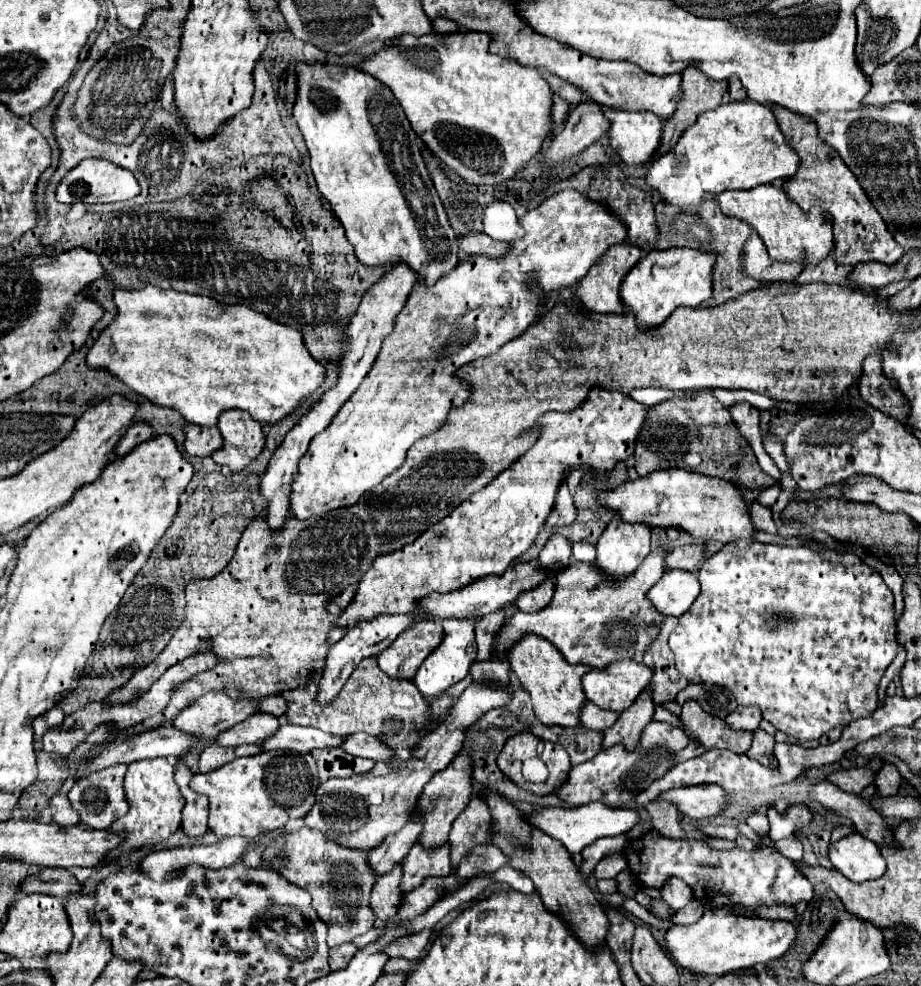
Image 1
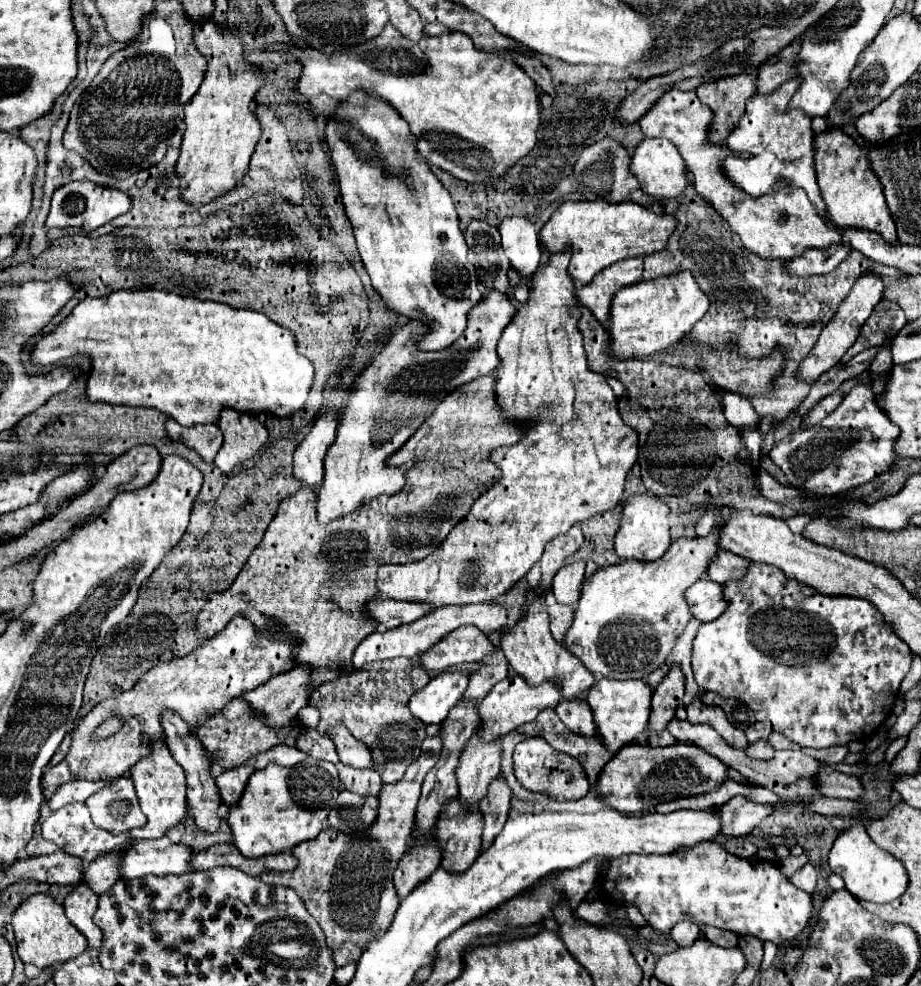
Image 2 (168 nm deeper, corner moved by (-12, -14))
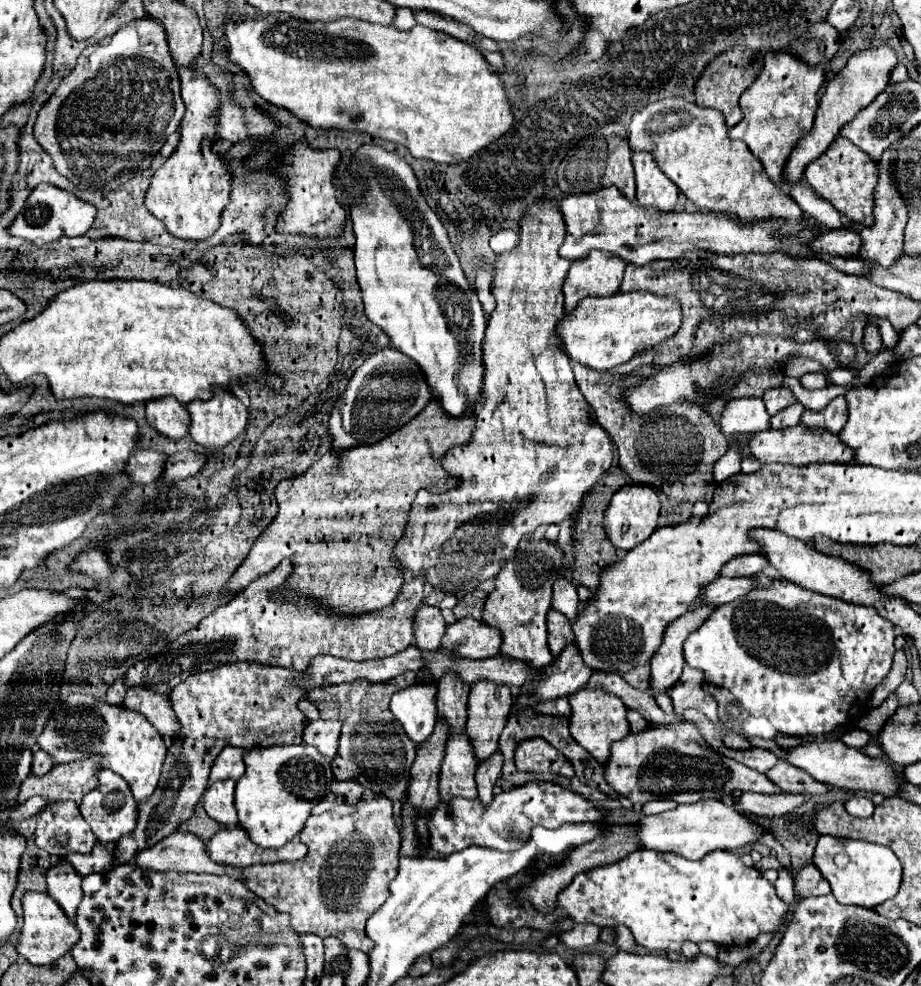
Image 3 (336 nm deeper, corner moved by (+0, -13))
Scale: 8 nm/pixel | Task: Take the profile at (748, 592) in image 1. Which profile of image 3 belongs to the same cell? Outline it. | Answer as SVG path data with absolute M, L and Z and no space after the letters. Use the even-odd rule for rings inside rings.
M764 573L754 575L756 579L756 587L744 595L744 599L736 599L732 603L726 603L722 607L718 607L694 633L690 633L688 641L684 643L684 659L688 667L696 667L700 671L704 671L704 681L708 685L716 685L716 687L724 687L728 689L742 705L744 709L754 715L754 717L768 717L770 723L774 725L774 729L782 735L792 735L792 737L820 737L820 735L830 735L836 731L844 731L848 729L856 719L860 719L868 709L870 709L870 695L874 691L874 687L878 687L884 677L888 675L890 667L892 667L892 657L896 653L894 647L894 627L890 621L884 621L880 615L876 615L876 611L872 607L862 607L862 605L852 605L846 603L842 599L834 599L834 597L826 597L820 593L812 593L808 589L800 589L798 585L786 581L786 579L772 579L766 577Z

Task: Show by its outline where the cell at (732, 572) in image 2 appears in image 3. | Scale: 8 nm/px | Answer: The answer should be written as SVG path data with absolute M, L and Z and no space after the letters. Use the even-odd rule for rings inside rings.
M760 553L756 555L738 555L736 559L730 559L720 575L724 577L752 577L756 573L760 573L764 567L768 565L768 559L762 557Z

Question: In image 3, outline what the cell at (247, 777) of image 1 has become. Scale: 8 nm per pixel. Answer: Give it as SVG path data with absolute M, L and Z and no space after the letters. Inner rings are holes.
M274 745L268 749L254 747L244 753L244 763L246 763L246 773L238 779L236 783L236 811L238 811L238 827L256 843L258 847L264 849L278 849L284 847L284 843L292 841L304 827L312 807L326 795L328 783L332 781L332 765L324 755L320 755L314 747L300 745Z

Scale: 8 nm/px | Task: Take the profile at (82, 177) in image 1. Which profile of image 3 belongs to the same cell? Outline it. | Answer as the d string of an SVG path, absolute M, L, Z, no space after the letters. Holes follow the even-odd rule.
M40 183L28 197L24 211L10 225L10 233L14 237L22 237L32 243L52 243L60 237L78 237L84 235L96 219L96 205L88 201L80 201L70 191L64 191L50 183Z

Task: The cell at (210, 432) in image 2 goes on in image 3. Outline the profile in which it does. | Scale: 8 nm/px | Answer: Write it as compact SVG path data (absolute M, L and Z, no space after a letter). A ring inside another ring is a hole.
M172 397L146 403L146 419L150 427L164 437L182 439L188 435L188 409L180 407Z

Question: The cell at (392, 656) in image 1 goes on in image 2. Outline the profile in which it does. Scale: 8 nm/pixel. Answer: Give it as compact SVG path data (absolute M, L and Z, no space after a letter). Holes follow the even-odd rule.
M464 626L444 636L444 640L440 640L422 656L424 664L428 664L428 670L434 672L460 662L480 662L484 656L492 654L494 650L496 648L488 640L488 636L480 632L480 628Z

